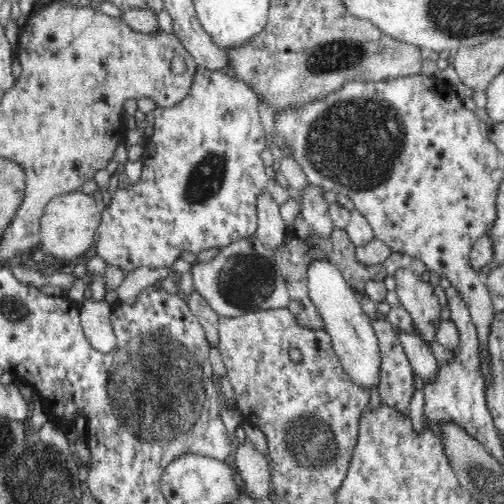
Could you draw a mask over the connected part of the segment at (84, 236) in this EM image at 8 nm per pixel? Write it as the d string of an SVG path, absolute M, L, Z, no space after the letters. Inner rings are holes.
M81 190L52 198L41 219L39 250L69 260L88 251L95 242L104 210L105 206L101 202Z

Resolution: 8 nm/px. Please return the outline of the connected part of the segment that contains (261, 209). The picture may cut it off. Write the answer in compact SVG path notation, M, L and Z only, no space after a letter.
M264 190L256 201L257 232L255 236L265 248L275 251L285 241L287 226L280 216L280 206L268 190Z

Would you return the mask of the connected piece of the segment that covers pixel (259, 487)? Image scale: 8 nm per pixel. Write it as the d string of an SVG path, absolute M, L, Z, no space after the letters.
M252 443L235 444L231 463L244 479L245 491L255 500L266 499L272 491L271 473L266 456Z

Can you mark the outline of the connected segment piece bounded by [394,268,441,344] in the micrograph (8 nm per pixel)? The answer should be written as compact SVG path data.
M410 269L397 271L396 288L401 306L413 318L422 333L422 340L427 343L436 341L437 328L440 323L440 302L430 283L423 282L420 276Z

